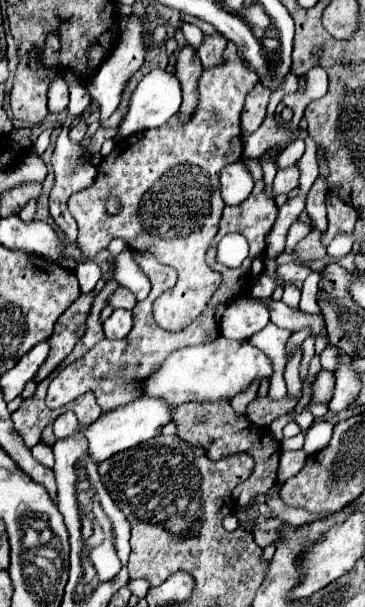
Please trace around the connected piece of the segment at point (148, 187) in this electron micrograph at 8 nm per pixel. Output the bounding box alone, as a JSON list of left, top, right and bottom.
[69,41,259,331]

